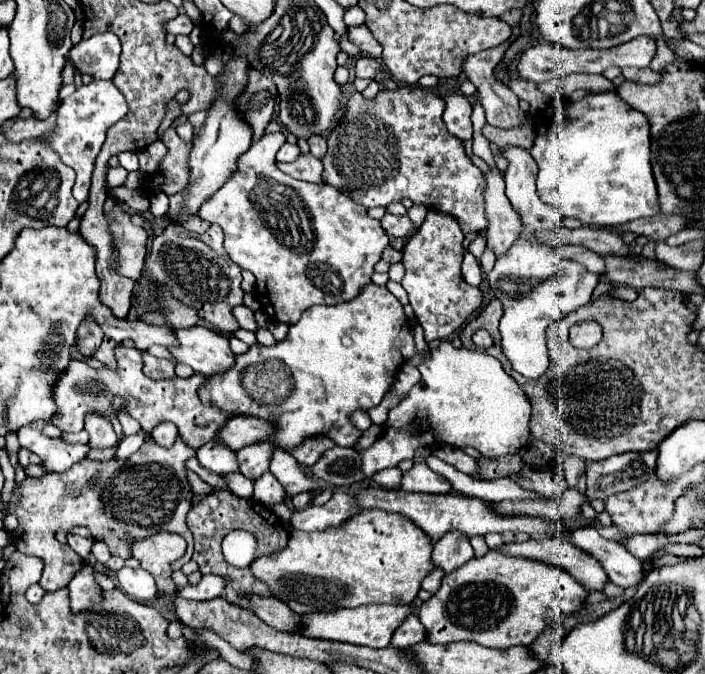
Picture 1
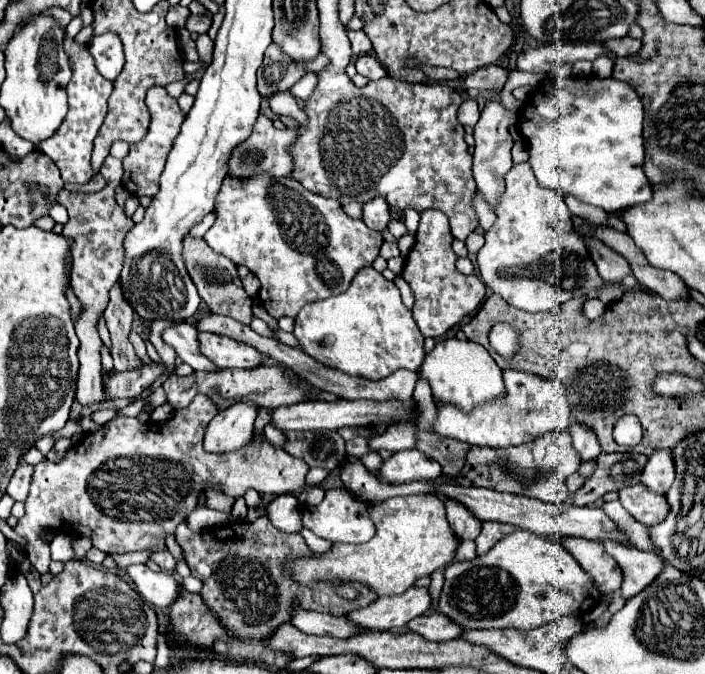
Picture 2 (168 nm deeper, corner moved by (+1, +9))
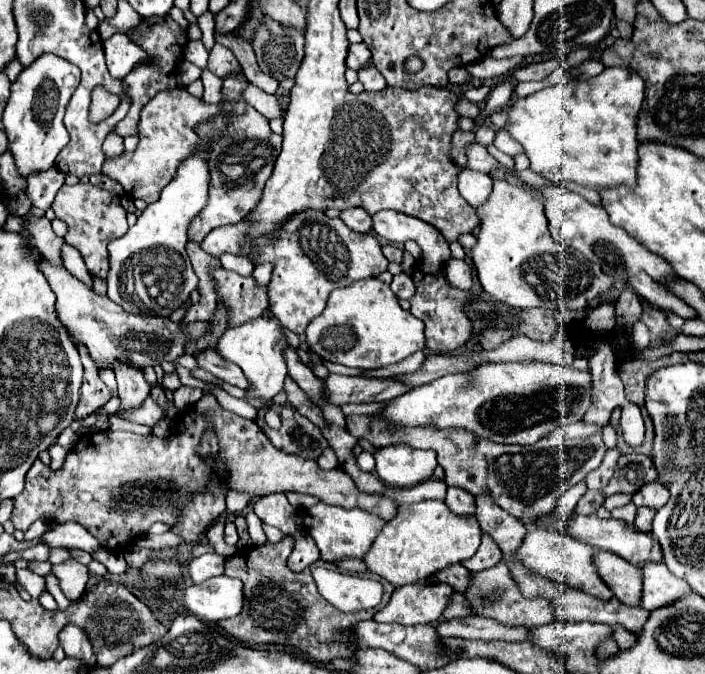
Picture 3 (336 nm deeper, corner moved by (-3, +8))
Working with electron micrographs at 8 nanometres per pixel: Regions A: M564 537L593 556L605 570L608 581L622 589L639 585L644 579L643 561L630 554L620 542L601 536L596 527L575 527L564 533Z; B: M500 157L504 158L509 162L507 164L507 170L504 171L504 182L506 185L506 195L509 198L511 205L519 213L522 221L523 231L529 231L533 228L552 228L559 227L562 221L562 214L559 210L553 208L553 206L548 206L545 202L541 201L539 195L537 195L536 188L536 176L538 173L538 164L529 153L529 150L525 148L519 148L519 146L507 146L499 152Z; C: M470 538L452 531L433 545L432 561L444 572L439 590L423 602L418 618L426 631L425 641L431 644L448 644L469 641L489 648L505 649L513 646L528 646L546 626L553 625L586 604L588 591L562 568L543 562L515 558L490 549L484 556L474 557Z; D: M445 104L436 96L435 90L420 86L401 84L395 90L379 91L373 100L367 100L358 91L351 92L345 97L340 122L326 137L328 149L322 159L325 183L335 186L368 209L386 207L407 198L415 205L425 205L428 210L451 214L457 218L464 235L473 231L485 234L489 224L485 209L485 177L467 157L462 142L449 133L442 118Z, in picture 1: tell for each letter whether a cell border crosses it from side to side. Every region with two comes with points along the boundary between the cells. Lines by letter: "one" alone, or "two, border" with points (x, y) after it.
A: one
B: one
C: two, border (473, 557), (458, 567), (444, 575)
D: one

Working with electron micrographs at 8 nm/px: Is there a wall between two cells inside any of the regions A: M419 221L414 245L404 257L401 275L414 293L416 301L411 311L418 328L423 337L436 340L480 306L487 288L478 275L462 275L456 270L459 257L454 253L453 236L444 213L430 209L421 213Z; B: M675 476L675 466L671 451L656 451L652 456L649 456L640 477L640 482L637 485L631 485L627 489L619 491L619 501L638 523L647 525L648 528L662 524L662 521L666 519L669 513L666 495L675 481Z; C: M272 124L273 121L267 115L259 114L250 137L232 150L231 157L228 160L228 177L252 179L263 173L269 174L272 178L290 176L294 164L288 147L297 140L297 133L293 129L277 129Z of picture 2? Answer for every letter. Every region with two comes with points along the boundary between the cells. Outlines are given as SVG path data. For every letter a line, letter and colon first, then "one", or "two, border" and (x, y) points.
A: one
B: two, border (639, 483), (642, 483), (653, 492), (658, 492), (665, 496)
C: one

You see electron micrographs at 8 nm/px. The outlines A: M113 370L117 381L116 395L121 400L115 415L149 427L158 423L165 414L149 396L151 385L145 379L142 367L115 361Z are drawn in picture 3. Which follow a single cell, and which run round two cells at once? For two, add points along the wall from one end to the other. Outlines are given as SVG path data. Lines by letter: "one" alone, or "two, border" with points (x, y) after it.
A: two, border (148, 394), (140, 405), (128, 408), (123, 413), (123, 416)

